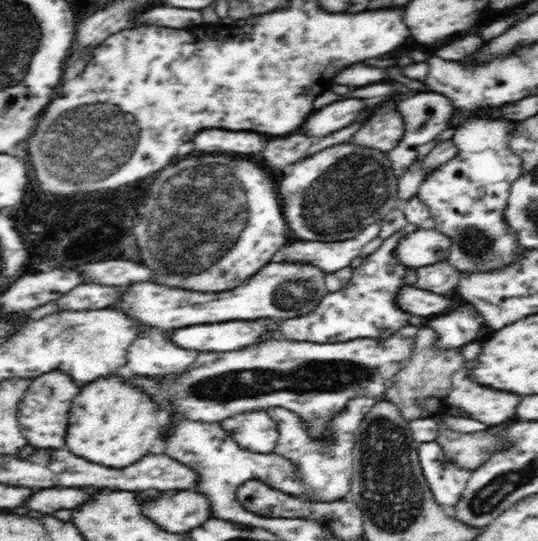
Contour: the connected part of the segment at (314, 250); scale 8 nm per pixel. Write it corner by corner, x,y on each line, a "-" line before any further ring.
372,224
364,228
352,239
344,241
320,242
320,241
296,241
284,245
280,251
276,251
272,262
305,263
312,264
323,272
336,273
344,267
350,266
352,259
360,256
362,249
380,233
380,224

